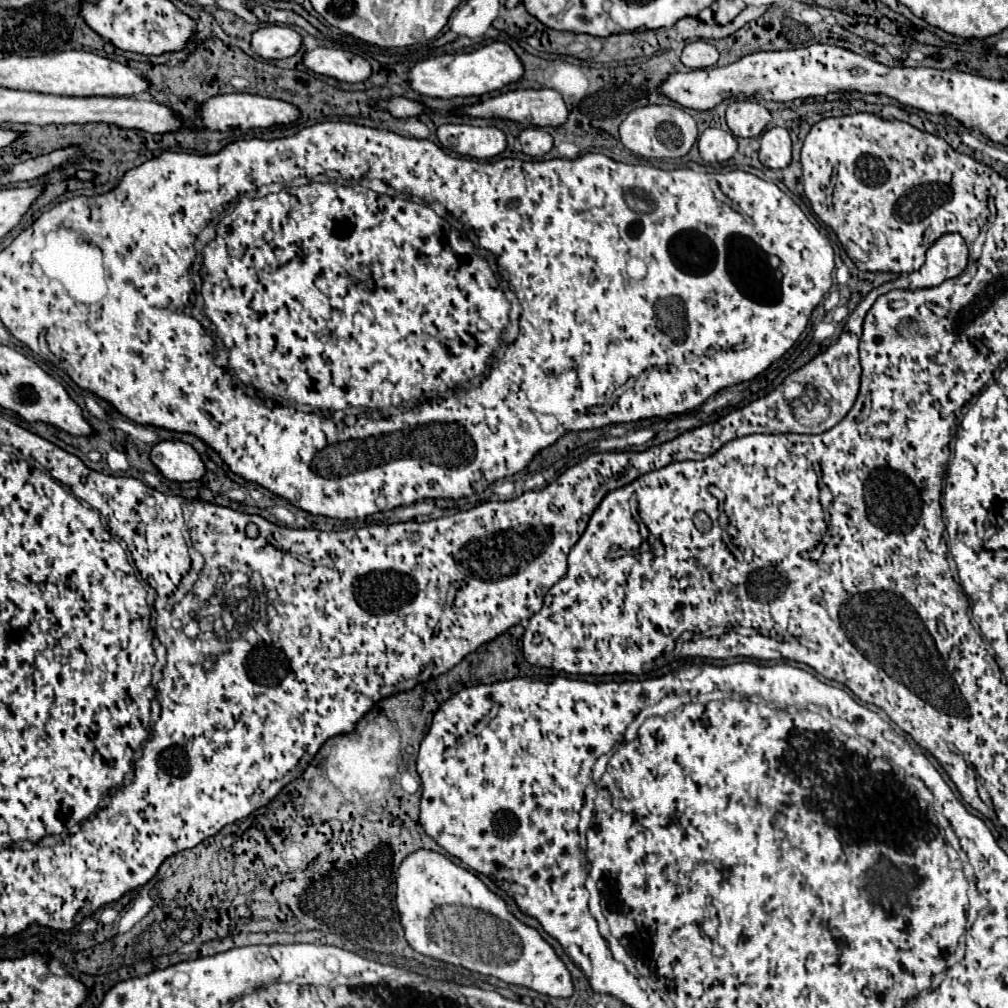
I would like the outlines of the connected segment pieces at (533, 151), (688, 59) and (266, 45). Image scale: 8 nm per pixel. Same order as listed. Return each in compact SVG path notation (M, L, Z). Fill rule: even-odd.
M525 129L519 133L523 153L531 157L543 157L553 147L553 137L543 129Z
M693 41L687 43L681 55L681 63L689 69L705 69L705 67L713 67L719 59L719 51L715 49L715 45L707 43L707 41Z
M269 25L253 33L251 45L257 55L263 59L285 59L295 55L301 49L301 35L291 27Z

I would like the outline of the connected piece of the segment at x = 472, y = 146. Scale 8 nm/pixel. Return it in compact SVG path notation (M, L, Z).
M441 125L437 129L437 139L445 149L459 155L475 159L491 159L505 151L505 133L495 127L475 127L475 125Z

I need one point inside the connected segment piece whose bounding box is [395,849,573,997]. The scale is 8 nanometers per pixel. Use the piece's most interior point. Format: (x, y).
(448, 914)

